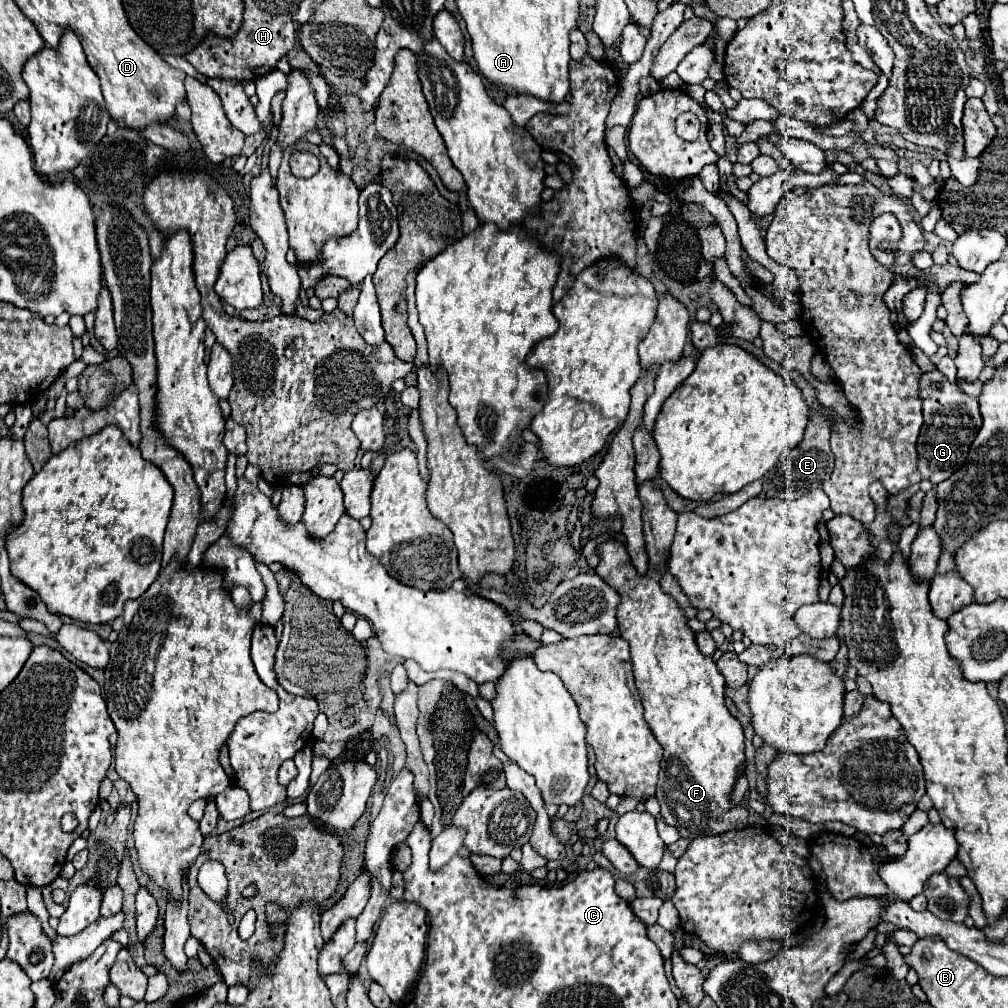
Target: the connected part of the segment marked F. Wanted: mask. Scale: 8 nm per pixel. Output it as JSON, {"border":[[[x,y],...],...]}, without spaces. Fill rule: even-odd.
{"border":[[[608,539],[606,543],[598,545],[596,553],[600,561],[594,567],[594,573],[598,573],[620,595],[620,603],[616,607],[618,631],[620,637],[626,639],[630,645],[632,673],[644,705],[644,719],[652,729],[656,741],[664,749],[660,779],[656,787],[656,799],[662,807],[662,819],[668,825],[676,827],[686,839],[694,839],[698,835],[720,835],[730,829],[744,829],[748,825],[748,811],[738,805],[732,807],[728,799],[738,777],[738,765],[746,761],[744,731],[740,721],[732,717],[724,705],[724,677],[716,669],[714,659],[698,651],[694,631],[688,627],[688,617],[678,607],[676,599],[664,593],[656,579],[638,575],[626,553],[626,547],[620,541]]]}

